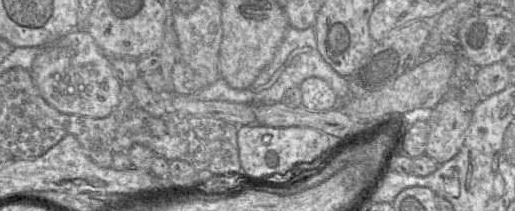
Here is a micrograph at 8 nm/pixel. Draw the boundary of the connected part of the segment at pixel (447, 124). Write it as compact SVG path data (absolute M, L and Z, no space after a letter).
M442 100L431 112L427 121L429 135L425 154L434 159L439 165L453 158L463 146L467 129L470 125L471 113L466 112L457 102Z

